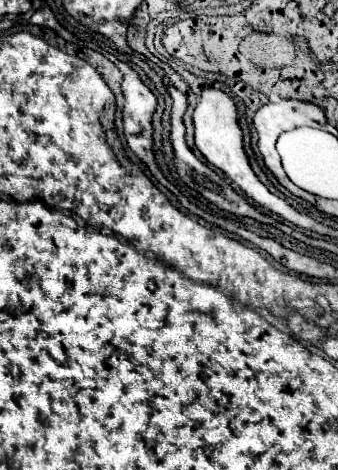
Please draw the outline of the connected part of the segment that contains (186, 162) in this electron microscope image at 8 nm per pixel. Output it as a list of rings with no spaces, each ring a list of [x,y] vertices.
[[[166,85],[166,89],[168,89],[168,93],[170,93],[172,101],[174,101],[174,105],[172,105],[172,121],[170,121],[170,123],[172,123],[170,139],[172,139],[174,161],[176,161],[176,169],[178,169],[180,179],[182,179],[190,189],[194,189],[194,191],[198,191],[200,195],[204,195],[210,203],[218,205],[222,211],[228,211],[228,213],[234,213],[234,215],[242,215],[242,217],[252,217],[252,219],[256,219],[256,221],[268,221],[256,207],[252,207],[242,195],[238,195],[238,193],[236,193],[216,171],[212,171],[206,163],[198,161],[198,157],[188,149],[188,145],[186,145],[186,141],[184,141],[186,129],[184,129],[184,123],[182,123],[182,115],[184,115],[184,111],[186,111],[188,99],[186,99],[184,93],[180,93],[180,91],[178,91],[176,87],[172,87],[172,85]]]

